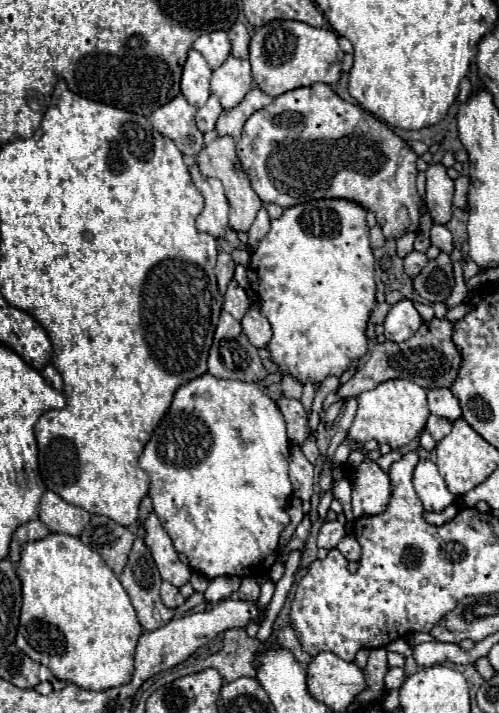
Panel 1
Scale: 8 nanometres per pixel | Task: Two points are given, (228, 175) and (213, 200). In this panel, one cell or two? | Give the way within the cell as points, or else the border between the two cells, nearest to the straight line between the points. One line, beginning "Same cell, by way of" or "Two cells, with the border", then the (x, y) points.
Two cells, with the border (194, 160), (198, 163), (200, 172), (204, 176), (217, 178), (222, 183), (224, 194), (230, 205), (229, 230)

